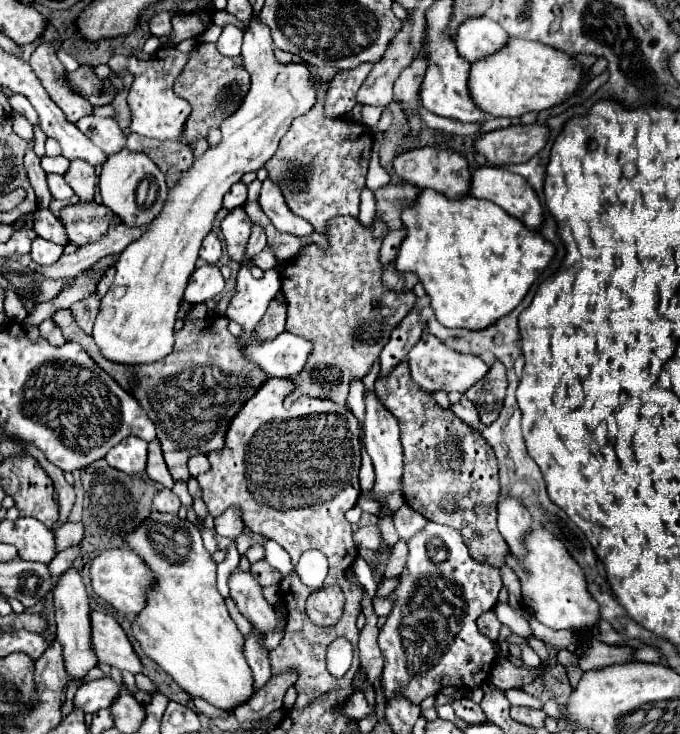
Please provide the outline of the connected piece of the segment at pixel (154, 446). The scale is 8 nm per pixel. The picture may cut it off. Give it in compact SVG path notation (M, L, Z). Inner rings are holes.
M157 440L149 442L149 460L147 460L147 474L151 480L159 482L165 488L173 488L173 478L167 470L167 464L161 454L161 444Z

